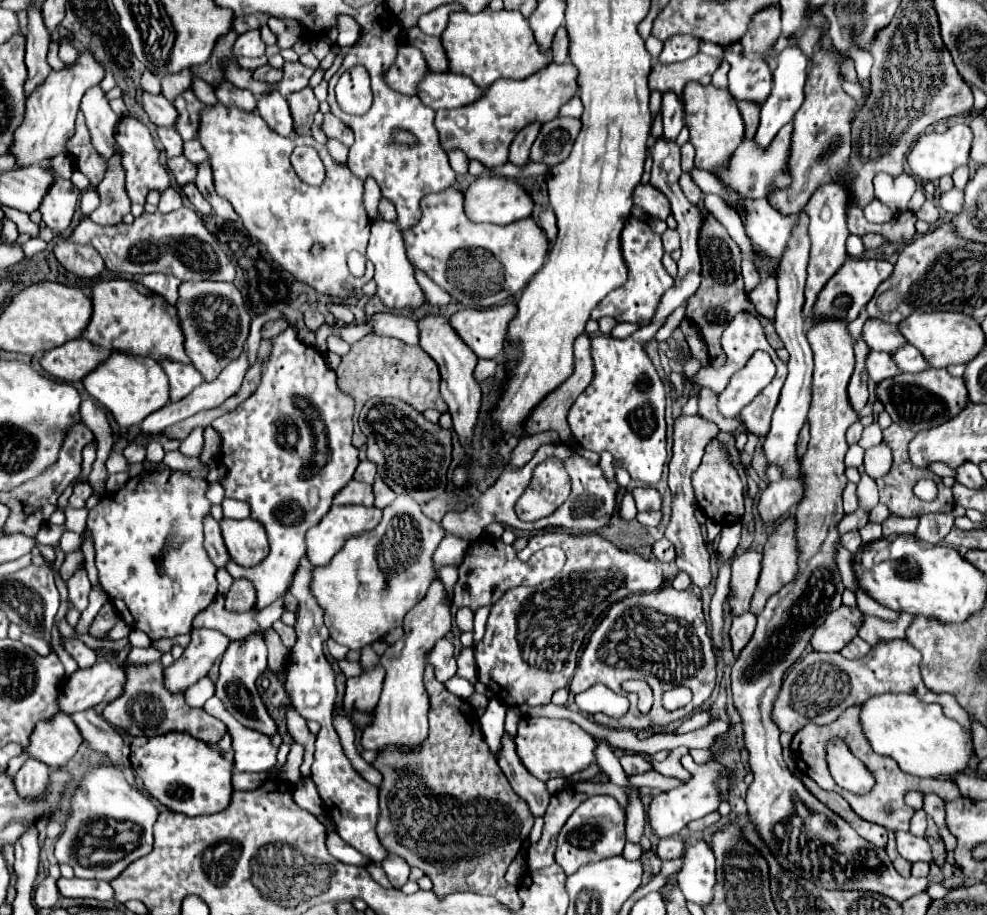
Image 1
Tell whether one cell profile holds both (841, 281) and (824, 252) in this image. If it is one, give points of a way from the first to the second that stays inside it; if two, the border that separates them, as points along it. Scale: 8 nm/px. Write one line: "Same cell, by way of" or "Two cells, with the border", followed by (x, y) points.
Two cells, with the border (814, 318), (814, 308), (821, 291), (849, 257)

